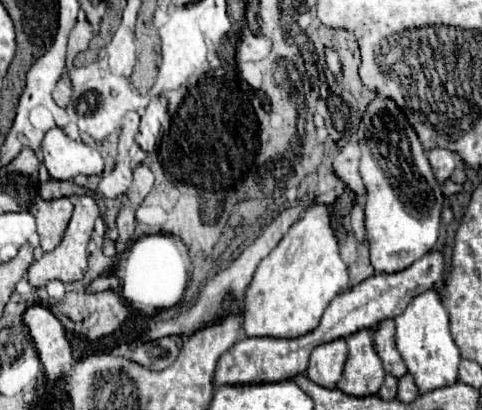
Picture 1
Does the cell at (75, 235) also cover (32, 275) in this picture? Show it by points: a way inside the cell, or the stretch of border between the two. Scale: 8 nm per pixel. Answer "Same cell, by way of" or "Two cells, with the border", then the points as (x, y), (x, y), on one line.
Same cell, by way of (60, 256)

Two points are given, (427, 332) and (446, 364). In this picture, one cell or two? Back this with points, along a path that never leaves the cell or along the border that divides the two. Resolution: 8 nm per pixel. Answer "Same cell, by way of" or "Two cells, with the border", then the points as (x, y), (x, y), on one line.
Same cell, by way of (446, 354)

